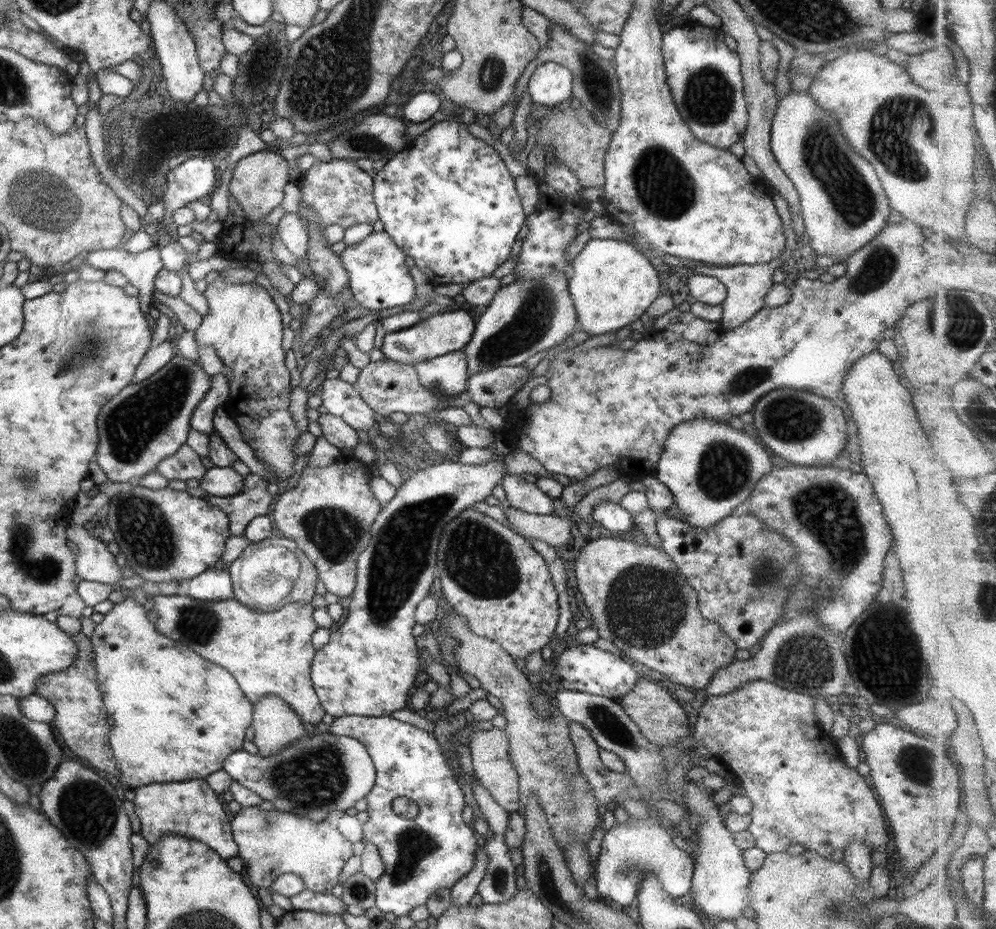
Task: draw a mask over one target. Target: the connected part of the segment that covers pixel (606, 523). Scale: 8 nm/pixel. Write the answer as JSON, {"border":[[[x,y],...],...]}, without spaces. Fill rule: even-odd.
{"border":[[[598,501],[598,504],[591,510],[591,518],[599,526],[608,530],[612,534],[622,534],[616,538],[623,538],[623,535],[632,531],[632,516],[627,510],[624,510],[619,504],[612,502]]]}

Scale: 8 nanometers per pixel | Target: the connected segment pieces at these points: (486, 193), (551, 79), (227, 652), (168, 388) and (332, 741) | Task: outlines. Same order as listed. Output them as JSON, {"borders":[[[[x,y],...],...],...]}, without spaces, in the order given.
{"borders":[[[[434,121],[433,126],[429,130],[422,132],[421,136],[416,137],[410,144],[409,148],[405,148],[402,152],[395,154],[393,158],[387,162],[372,175],[372,195],[375,203],[378,219],[383,224],[384,232],[387,232],[395,246],[401,249],[405,255],[411,256],[414,265],[427,276],[428,283],[432,286],[441,286],[448,284],[467,284],[471,281],[486,278],[492,274],[493,270],[500,264],[503,264],[509,257],[511,246],[517,238],[520,237],[520,230],[525,223],[525,214],[521,210],[519,196],[515,192],[513,185],[513,176],[507,170],[500,155],[491,147],[487,146],[483,141],[474,138],[469,134],[469,127],[461,122],[453,121]]],[[[545,62],[534,69],[528,79],[526,91],[531,102],[546,107],[571,97],[572,77],[569,70],[555,62]]],[[[181,592],[171,596],[153,596],[152,600],[152,609],[157,612],[157,620],[154,623],[157,632],[193,650],[201,658],[227,670],[249,702],[257,702],[265,695],[275,694],[299,716],[301,722],[315,725],[321,721],[324,714],[323,707],[311,686],[310,679],[311,663],[316,651],[310,638],[313,632],[318,630],[312,618],[314,608],[311,603],[289,603],[273,613],[259,614],[241,605],[233,597],[222,601],[201,601]]],[[[177,353],[155,374],[141,382],[125,386],[113,398],[108,399],[98,415],[99,444],[97,455],[93,458],[107,479],[113,483],[130,482],[131,478],[140,478],[153,471],[161,459],[170,457],[186,441],[187,433],[191,429],[191,412],[195,404],[205,396],[214,379],[217,377],[207,375],[197,361],[191,361]]],[[[329,730],[325,733],[314,732],[305,735],[266,758],[249,754],[243,749],[233,751],[228,758],[225,758],[222,770],[232,781],[254,792],[262,801],[271,802],[272,808],[277,812],[297,814],[313,822],[325,820],[329,812],[345,812],[347,808],[352,808],[357,800],[364,798],[371,790],[375,780],[374,767],[365,747],[354,738],[335,736],[329,733]]]]}

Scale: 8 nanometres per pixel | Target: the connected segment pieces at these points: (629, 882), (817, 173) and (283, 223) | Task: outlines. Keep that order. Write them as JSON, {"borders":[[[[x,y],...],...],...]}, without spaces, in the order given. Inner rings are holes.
{"borders":[[[[652,814],[645,819],[634,819],[633,816],[629,816],[623,824],[616,824],[604,832],[594,863],[593,876],[597,893],[603,901],[621,909],[626,907],[635,898],[641,878],[647,872],[657,876],[663,892],[667,892],[673,898],[690,892],[693,858],[673,845],[669,837],[671,827],[662,819]]],[[[792,89],[777,100],[775,115],[771,121],[769,149],[783,174],[793,184],[799,199],[799,214],[805,234],[809,236],[809,247],[817,256],[829,255],[845,262],[849,255],[866,245],[887,225],[891,210],[886,194],[880,185],[871,164],[851,150],[843,138],[837,119],[813,101],[807,91]]],[[[284,213],[276,224],[279,239],[287,250],[295,256],[295,260],[305,257],[308,236],[305,231],[304,222],[300,220],[297,213]]]]}

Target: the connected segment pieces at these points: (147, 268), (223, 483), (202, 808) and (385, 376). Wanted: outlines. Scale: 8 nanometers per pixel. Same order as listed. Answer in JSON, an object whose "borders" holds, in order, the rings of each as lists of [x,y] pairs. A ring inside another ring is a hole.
{"borders":[[[[157,246],[147,248],[139,254],[129,254],[125,250],[115,248],[111,250],[94,250],[82,255],[83,261],[89,266],[107,270],[115,270],[123,274],[127,283],[139,291],[139,309],[148,314],[151,304],[151,295],[154,292],[154,276],[163,269],[163,262]]],[[[208,465],[198,481],[198,487],[208,496],[233,497],[244,490],[243,478],[231,467],[219,468]]],[[[204,779],[152,783],[139,786],[133,791],[133,810],[140,822],[139,836],[149,845],[155,843],[161,835],[181,835],[206,844],[223,861],[238,856],[238,848],[233,842],[227,816],[221,809],[217,794],[209,788]]],[[[387,359],[368,362],[362,369],[359,370],[355,390],[361,400],[367,404],[370,409],[381,416],[391,414],[391,412],[403,412],[408,416],[423,414],[430,411],[439,410],[447,406],[453,405],[455,399],[459,399],[461,394],[455,398],[441,398],[435,396],[431,392],[427,392],[418,382],[417,372],[409,363],[400,363]]]]}

